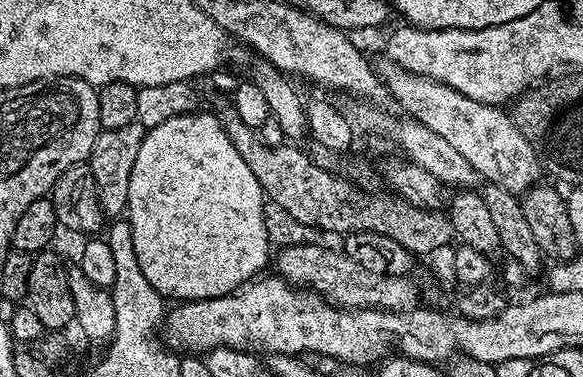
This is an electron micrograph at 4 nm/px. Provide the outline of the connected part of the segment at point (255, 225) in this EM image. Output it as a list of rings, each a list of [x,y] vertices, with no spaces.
[[[214,112],[183,113],[146,130],[129,176],[125,210],[125,219],[133,231],[137,263],[141,263],[145,279],[153,283],[164,299],[176,297],[174,300],[179,303],[207,301],[210,297],[226,297],[242,290],[266,270],[263,268],[269,265],[273,253],[273,246],[267,240],[264,204],[264,192],[257,177],[249,171],[237,148],[230,144],[229,135]]]

